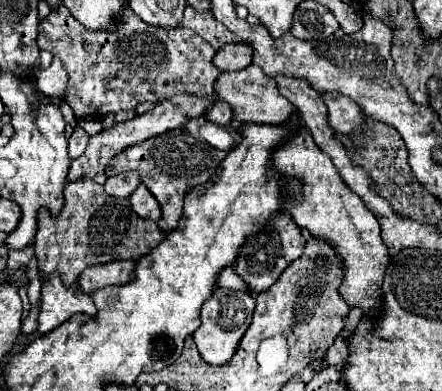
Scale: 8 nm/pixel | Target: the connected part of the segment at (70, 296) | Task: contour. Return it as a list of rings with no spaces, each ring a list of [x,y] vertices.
[[[57,273],[43,283],[41,291],[41,313],[39,313],[39,335],[45,335],[65,323],[75,313],[85,313],[93,317],[97,307],[93,299],[81,289],[65,289]]]

